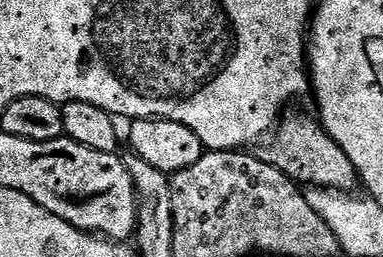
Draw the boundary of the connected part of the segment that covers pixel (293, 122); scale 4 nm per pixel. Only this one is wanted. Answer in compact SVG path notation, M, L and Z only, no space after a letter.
M288 110L278 120L275 140L261 151L262 159L300 185L327 188L330 191L354 192L359 175L353 169L353 161L345 157L345 149L333 141L314 118L299 111Z

